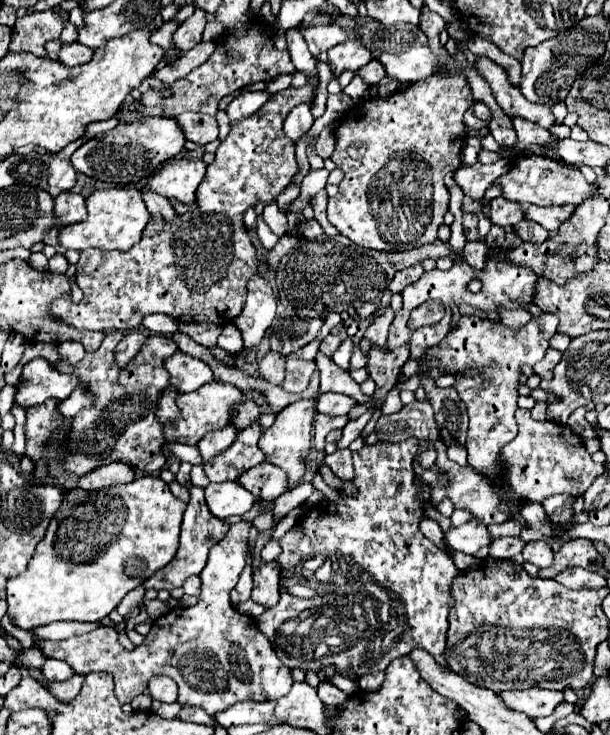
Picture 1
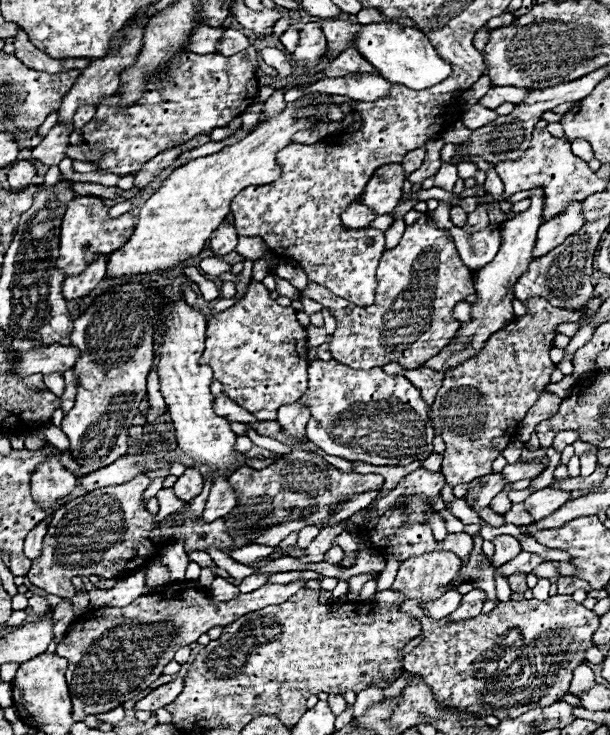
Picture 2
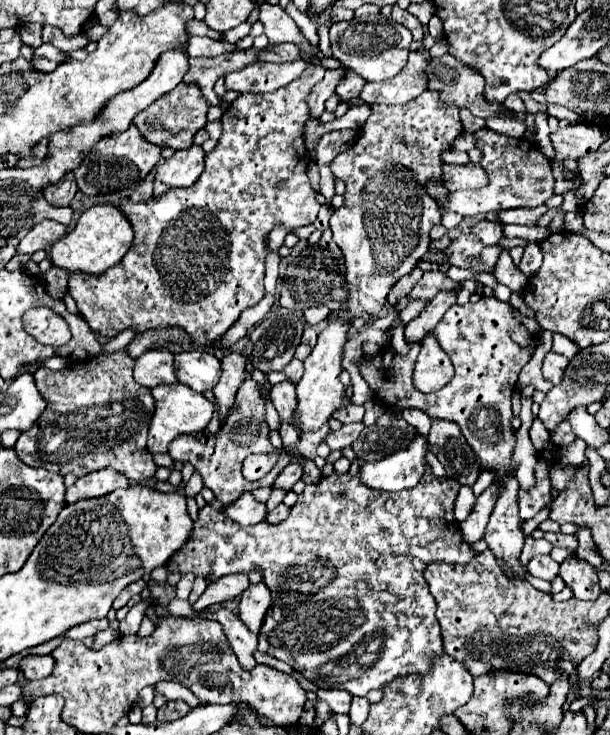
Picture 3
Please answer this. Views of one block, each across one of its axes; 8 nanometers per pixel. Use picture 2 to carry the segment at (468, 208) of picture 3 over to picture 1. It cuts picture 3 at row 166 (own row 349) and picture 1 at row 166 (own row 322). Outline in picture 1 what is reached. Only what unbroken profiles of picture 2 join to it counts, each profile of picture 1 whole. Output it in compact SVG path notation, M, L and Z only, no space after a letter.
M518 154L510 162L510 170L494 182L494 186L502 188L502 198L510 202L536 204L536 206L562 206L562 204L580 204L592 196L594 186L584 180L578 168L568 168L560 162L554 162L544 156L534 154Z

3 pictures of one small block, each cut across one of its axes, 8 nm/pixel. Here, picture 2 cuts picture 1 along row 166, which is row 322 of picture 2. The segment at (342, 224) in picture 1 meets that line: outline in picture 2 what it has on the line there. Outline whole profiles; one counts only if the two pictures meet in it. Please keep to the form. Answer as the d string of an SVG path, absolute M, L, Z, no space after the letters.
M430 212L420 214L420 220L414 226L406 226L406 232L400 240L400 244L392 250L386 250L380 264L378 264L378 288L374 304L370 306L356 306L348 300L332 294L328 288L320 284L308 284L304 294L306 298L312 298L326 308L334 308L338 328L334 332L334 340L330 344L334 360L340 360L342 364L348 364L352 368L376 368L386 366L388 362L398 362L406 370L416 370L422 366L428 358L436 356L456 334L460 322L452 320L452 308L458 302L464 302L466 296L474 294L474 272L468 270L454 246L454 240L446 236L444 230L438 230Z

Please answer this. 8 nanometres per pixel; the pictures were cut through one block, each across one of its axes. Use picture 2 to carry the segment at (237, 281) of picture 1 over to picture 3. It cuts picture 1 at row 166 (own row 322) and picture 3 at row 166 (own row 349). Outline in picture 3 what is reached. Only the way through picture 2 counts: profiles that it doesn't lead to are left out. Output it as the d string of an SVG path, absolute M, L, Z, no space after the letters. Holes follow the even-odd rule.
M308 66L300 78L296 78L292 84L284 86L284 88L278 88L278 92L266 92L266 94L242 94L240 98L236 98L228 110L224 112L224 116L220 118L222 126L224 126L224 134L222 138L218 140L216 148L206 154L206 168L202 172L202 176L190 186L190 188L180 188L180 190L168 190L166 194L158 196L158 198L150 198L146 202L140 202L140 204L134 204L130 200L122 200L120 202L120 208L124 210L124 214L128 218L132 218L132 224L134 224L134 232L136 232L136 240L132 244L132 248L128 250L128 254L122 258L120 264L108 268L108 272L102 272L100 276L88 276L84 272L72 272L70 278L68 278L68 292L72 294L72 298L76 300L76 306L78 306L78 312L86 318L86 322L96 330L96 334L100 336L108 336L108 338L114 338L118 332L122 332L124 328L130 328L130 326L136 326L138 332L144 332L148 328L158 328L158 326L180 326L184 330L188 330L188 334L194 338L194 344L196 346L214 346L216 340L222 338L222 334L238 320L238 316L258 304L264 296L264 258L266 258L266 236L270 234L270 230L276 226L276 224L284 224L288 226L290 230L292 228L298 228L298 226L306 226L306 224L312 224L318 216L318 210L320 210L320 204L316 202L316 192L314 188L310 186L308 182L308 176L306 176L306 146L304 146L304 122L308 120L308 104L306 104L306 98L308 98L308 92L314 88L314 84L318 84L322 78L324 78L324 68L322 66ZM162 250L162 274L160 270L156 268L156 252Z

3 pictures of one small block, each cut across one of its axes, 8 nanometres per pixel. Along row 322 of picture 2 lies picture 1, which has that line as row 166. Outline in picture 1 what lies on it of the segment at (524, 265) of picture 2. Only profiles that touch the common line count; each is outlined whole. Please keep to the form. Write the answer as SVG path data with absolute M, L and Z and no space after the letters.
M496 160L492 164L468 164L468 166L460 166L454 172L454 180L456 184L462 188L464 196L474 198L474 200L482 200L484 192L488 190L488 186L500 178L502 174L508 172L510 162L508 160Z

